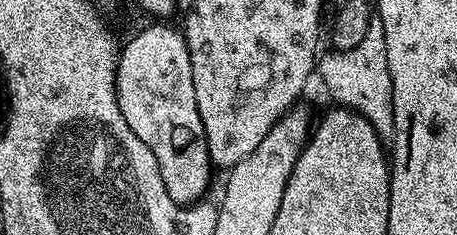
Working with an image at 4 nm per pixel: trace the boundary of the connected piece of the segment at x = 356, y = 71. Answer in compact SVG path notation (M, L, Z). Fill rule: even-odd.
M373 34L373 42L365 42L365 50L357 50L357 58L349 58L349 50L322 53L316 63L315 74L321 77L334 103L341 98L357 98L357 107L353 109L353 104L346 104L344 109L362 114L378 137L389 140L393 137L393 85L381 82L381 46L384 42L385 34Z

